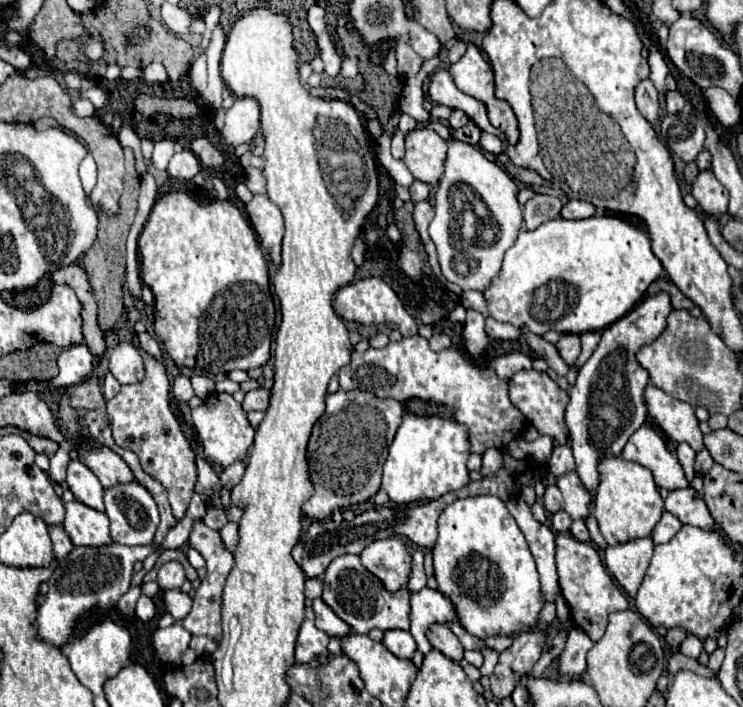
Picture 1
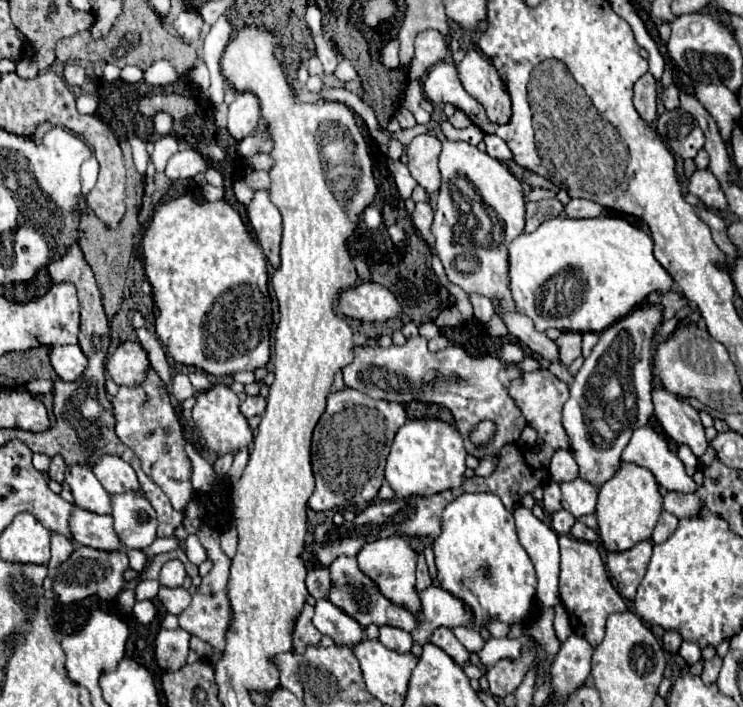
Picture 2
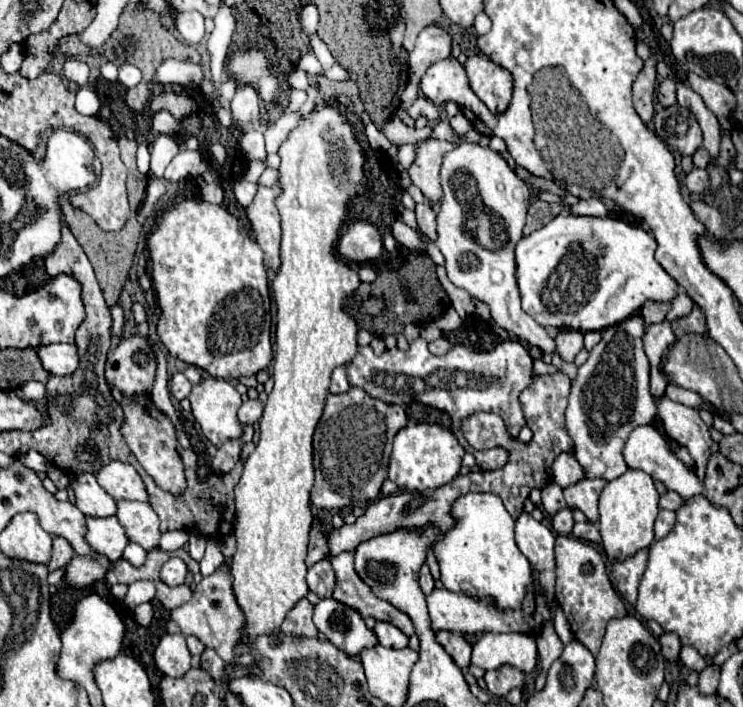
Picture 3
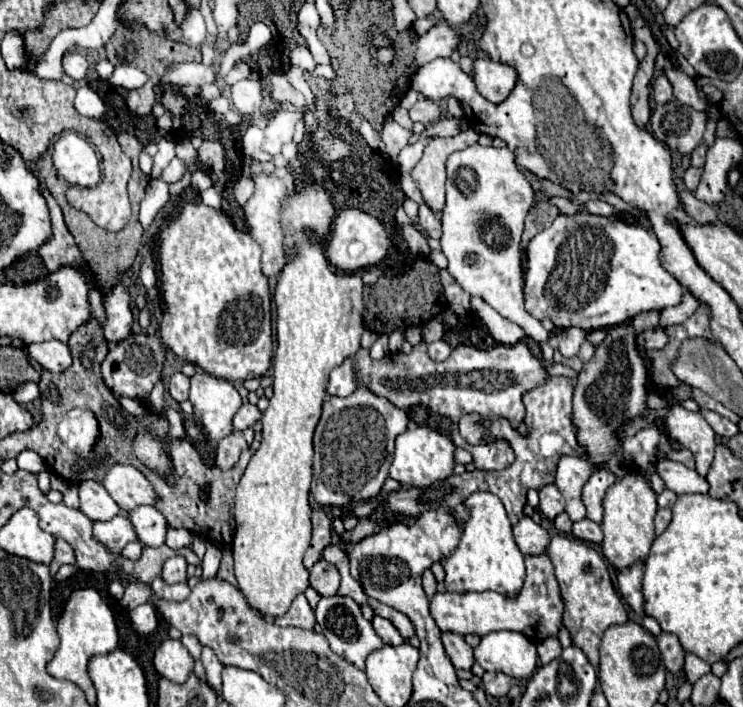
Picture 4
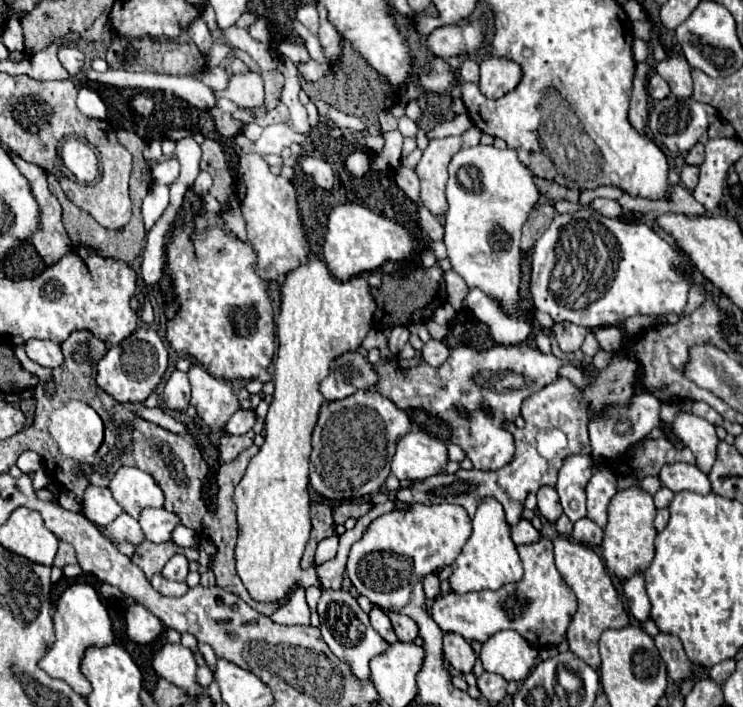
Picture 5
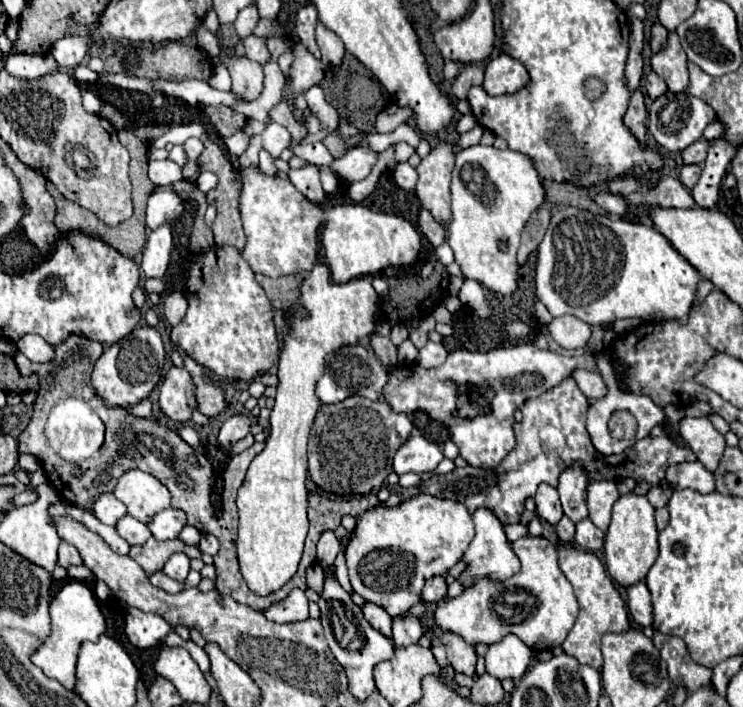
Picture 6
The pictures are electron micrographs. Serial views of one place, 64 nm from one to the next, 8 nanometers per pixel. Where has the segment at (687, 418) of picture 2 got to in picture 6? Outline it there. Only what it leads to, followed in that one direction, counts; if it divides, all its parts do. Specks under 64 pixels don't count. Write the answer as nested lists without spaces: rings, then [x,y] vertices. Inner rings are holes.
[[[684,416],[680,420],[680,436],[710,472],[718,468],[726,442],[724,442],[724,436],[712,426],[708,418]]]

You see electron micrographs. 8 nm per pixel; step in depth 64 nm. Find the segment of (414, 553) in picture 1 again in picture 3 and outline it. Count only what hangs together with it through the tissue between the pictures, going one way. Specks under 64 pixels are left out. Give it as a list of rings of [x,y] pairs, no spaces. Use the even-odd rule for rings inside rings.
[[[422,564],[422,570],[420,570],[420,588],[424,594],[430,594],[434,590],[434,578],[428,570],[428,564]]]

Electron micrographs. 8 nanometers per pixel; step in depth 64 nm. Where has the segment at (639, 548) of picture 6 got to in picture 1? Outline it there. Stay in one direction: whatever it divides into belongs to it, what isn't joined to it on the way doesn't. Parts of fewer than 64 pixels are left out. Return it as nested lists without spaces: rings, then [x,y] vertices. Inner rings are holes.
[[[614,456],[614,458],[602,458],[598,462],[598,474],[600,474],[600,486],[596,488],[594,496],[596,508],[592,514],[598,522],[604,540],[610,546],[614,546],[620,542],[650,536],[664,512],[664,500],[658,494],[652,472],[638,462],[628,462],[622,456]]]

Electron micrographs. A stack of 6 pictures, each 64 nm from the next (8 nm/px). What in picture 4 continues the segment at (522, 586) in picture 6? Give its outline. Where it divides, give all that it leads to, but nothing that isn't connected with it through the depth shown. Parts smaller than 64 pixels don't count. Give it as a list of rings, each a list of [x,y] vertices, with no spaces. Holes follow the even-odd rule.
[[[548,554],[526,556],[526,582],[520,590],[520,596],[516,598],[508,598],[498,592],[466,592],[466,594],[436,592],[430,598],[430,614],[436,626],[442,632],[456,632],[462,636],[464,634],[486,636],[488,632],[496,630],[514,630],[534,642],[540,642],[548,636],[558,634],[558,628],[562,626],[562,612],[564,602],[560,598],[560,588]]]

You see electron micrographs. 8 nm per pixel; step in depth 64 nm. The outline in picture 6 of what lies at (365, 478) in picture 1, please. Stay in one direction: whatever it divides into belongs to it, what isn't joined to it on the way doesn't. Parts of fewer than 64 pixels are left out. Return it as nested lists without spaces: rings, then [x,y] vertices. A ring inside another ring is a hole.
[[[350,396],[338,404],[322,404],[308,444],[312,482],[336,496],[364,496],[380,490],[392,472],[396,450],[410,438],[412,428],[408,416],[394,412],[384,400]]]

